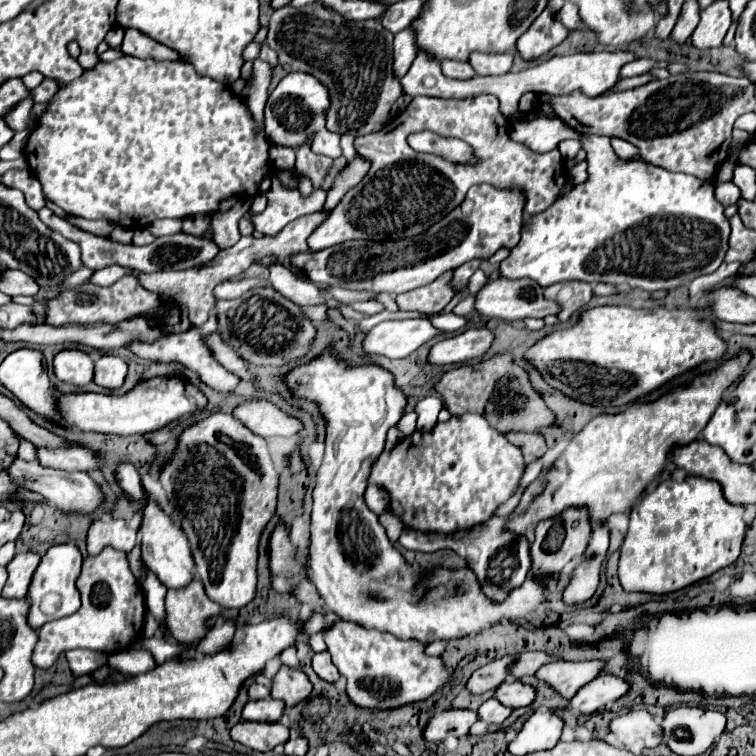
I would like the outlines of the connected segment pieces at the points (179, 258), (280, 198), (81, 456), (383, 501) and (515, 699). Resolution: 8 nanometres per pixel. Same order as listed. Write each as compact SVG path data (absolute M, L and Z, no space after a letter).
M42 208L38 212L38 216L40 216L40 220L44 220L44 224L48 224L48 228L52 228L54 232L60 232L64 238L68 238L68 240L72 240L72 242L76 242L80 246L80 250L82 250L82 262L90 270L98 270L98 268L110 266L110 264L126 266L126 268L136 270L136 272L186 270L186 268L192 268L192 266L206 264L208 260L212 260L218 254L218 246L212 240L206 240L206 238L200 238L200 236L190 236L190 234L184 234L184 232L178 232L178 234L172 234L172 236L160 236L160 238L156 238L148 246L134 246L134 244L120 244L116 240L84 232L84 230L72 226L70 222L58 218L48 208Z
M274 170L261 182L260 191L266 196L268 204L264 212L250 218L254 230L268 236L278 234L286 224L304 214L322 210L326 202L324 190L314 190L310 196L302 196L296 188L285 188L280 183L278 174L279 172Z
M68 446L68 448L36 448L38 462L48 468L58 468L58 470L94 470L98 468L98 456L92 454L90 450L78 448L78 446Z
M370 484L366 488L366 504L374 514L382 514L389 507L389 496L376 484Z
M510 680L496 688L494 698L500 700L504 706L522 708L522 706L530 706L536 700L536 690L520 680Z

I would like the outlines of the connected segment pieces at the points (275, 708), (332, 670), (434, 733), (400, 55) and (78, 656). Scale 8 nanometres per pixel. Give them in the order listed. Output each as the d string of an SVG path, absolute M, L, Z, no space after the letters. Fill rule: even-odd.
M266 698L266 700L256 700L256 702L248 702L244 706L242 718L244 720L254 720L254 722L278 722L284 714L286 704L274 698Z
M328 652L316 654L316 656L312 658L312 668L314 668L314 672L316 672L322 680L326 680L326 682L336 682L336 680L340 678L336 666L330 662L330 654L328 654Z
M446 710L442 714L436 714L428 722L424 730L424 738L432 742L442 742L450 734L458 738L468 736L468 730L476 720L478 720L478 714L472 710Z
M410 26L402 32L398 32L394 38L394 72L396 72L396 78L402 78L408 72L416 54L418 54L416 32Z
M70 650L66 656L70 656L70 670L74 676L94 672L106 662L104 652L90 652L90 650ZM76 668L76 670L74 670Z

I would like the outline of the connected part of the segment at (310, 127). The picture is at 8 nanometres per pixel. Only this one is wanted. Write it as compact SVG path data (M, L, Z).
M290 72L280 80L266 104L266 138L280 146L296 148L312 136L312 150L330 158L340 158L340 134L328 132L324 128L324 112L328 110L330 98L328 88L322 86L314 76L304 72Z

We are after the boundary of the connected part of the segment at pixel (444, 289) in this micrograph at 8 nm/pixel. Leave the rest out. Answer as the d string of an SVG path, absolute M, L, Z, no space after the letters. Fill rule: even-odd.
M446 272L430 286L422 286L412 292L396 296L396 302L402 310L416 310L422 314L440 314L448 306L448 302L454 298L454 292L448 284L450 278L452 278L452 272Z

